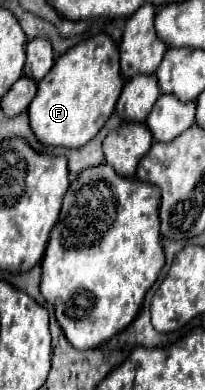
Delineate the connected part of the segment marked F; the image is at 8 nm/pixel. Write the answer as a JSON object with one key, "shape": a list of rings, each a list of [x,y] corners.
{"shape":[[[98,33],[60,55],[50,73],[38,83],[38,93],[28,107],[30,127],[44,145],[82,147],[110,119],[122,87],[118,45],[106,33]]]}

